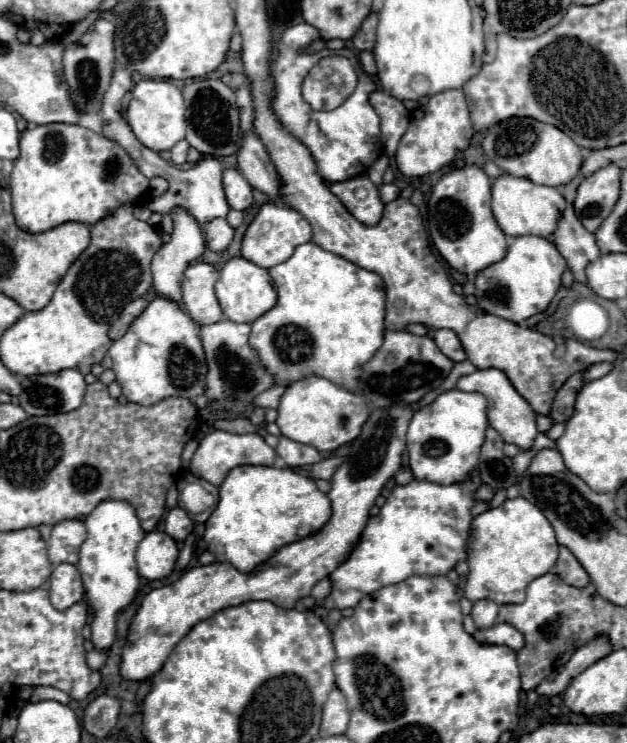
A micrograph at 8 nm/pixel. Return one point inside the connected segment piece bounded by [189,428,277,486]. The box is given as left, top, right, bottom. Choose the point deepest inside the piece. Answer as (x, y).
(220, 451)

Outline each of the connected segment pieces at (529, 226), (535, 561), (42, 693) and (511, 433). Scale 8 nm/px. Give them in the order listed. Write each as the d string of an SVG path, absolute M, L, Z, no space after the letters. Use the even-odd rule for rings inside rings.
M509 174L499 176L493 184L493 216L507 236L535 234L547 238L555 232L555 226L563 210L565 210L565 198L557 188L539 186L527 178L515 178Z
M523 496L505 500L499 508L491 508L471 522L471 538L467 540L467 584L463 596L471 602L489 598L497 604L519 604L531 580L553 570L559 556L553 526L543 512Z
M35 686L27 702L41 702L41 700L57 700L57 702L69 704L71 698L63 690L57 690L57 688L51 688L51 686Z
M495 368L489 370L477 370L473 374L461 376L457 382L457 388L463 392L479 392L487 398L489 402L489 424L501 434L501 438L509 444L515 444L519 450L531 450L533 440L537 438L537 426L535 426L535 412L531 410L531 406L525 402L525 398L511 386L509 378Z

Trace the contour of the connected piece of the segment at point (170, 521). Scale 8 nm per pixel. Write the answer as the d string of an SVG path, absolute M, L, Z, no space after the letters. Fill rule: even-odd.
M175 506L175 508L171 508L171 510L167 512L165 532L167 532L171 538L175 538L177 542L179 542L179 540L185 540L191 530L193 530L193 522L191 522L189 514L187 514L183 508Z

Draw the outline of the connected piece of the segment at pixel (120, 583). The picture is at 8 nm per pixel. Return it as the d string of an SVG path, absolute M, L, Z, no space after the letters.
M103 500L87 518L87 540L79 548L79 572L87 590L95 618L91 622L91 642L97 650L107 652L115 640L115 620L121 608L125 608L137 594L139 574L135 566L135 550L145 532L137 520L135 508L123 500Z

